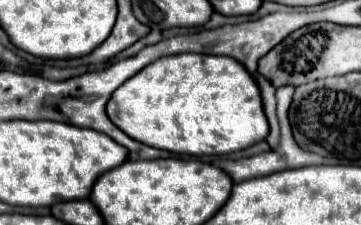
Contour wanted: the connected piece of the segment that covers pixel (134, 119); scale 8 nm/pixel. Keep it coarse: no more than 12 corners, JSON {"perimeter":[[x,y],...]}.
{"perimeter":[[164,56],[106,112],[130,138],[190,156],[270,134],[230,56]]}

